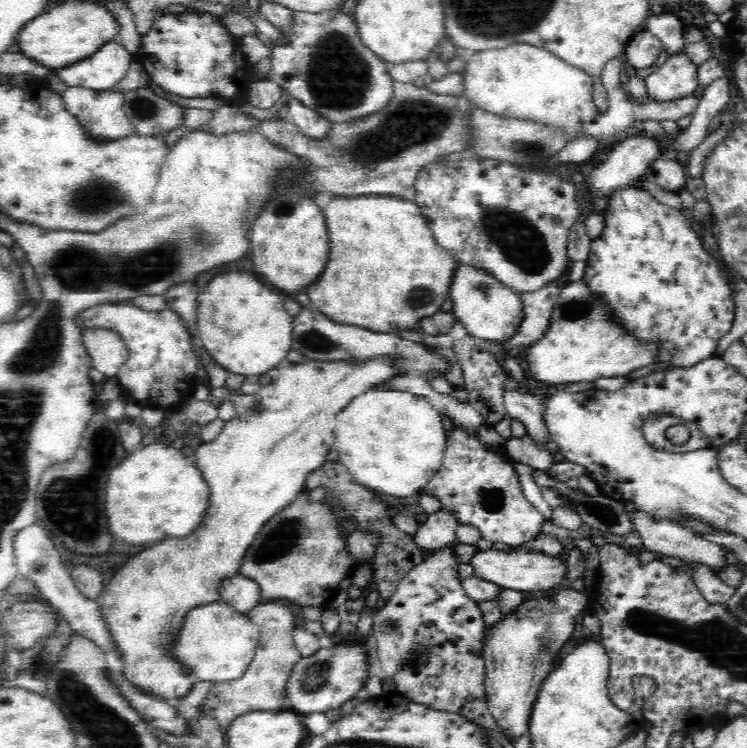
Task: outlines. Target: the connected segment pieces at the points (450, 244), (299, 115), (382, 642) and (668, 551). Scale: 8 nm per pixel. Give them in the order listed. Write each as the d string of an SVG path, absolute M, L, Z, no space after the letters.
M465 156L463 160L452 161L450 164L450 174L448 174L448 166L446 164L438 164L435 161L428 164L425 168L420 170L417 174L417 181L414 185L414 203L419 207L419 212L426 217L427 225L438 244L450 252L458 261L459 266L469 266L469 268L476 268L481 272L486 272L487 276L492 276L498 279L506 288L510 288L513 292L519 294L534 293L538 289L544 288L548 284L552 284L554 280L558 280L560 276L564 276L564 272L570 266L571 258L567 254L567 236L572 226L581 212L580 205L576 202L576 186L574 183L562 180L557 173L542 174L542 172L531 172L530 168L521 165L513 165L511 162L499 161L492 158L477 158Z
M298 101L289 103L284 120L292 121L293 124L296 124L301 129L301 132L309 138L320 140L320 138L328 136L330 125L332 124L330 121L319 116L315 111L300 105Z
M452 546L440 548L432 558L414 566L398 584L394 595L386 600L385 606L373 616L371 635L377 650L375 658L378 671L368 676L362 690L342 704L342 710L350 712L367 700L378 699L387 694L382 684L390 678L396 685L394 693L401 694L411 701L429 706L431 709L461 714L464 718L480 723L488 729L502 732L496 719L490 714L484 696L486 663L483 660L483 632L485 616L478 609L478 602L466 596L462 581L456 576L458 560L454 558Z
M638 509L630 515L634 530L642 537L643 548L646 551L653 551L665 555L699 564L711 566L714 570L723 568L726 562L726 550L720 544L711 542L695 534L690 528L668 520L658 520Z

